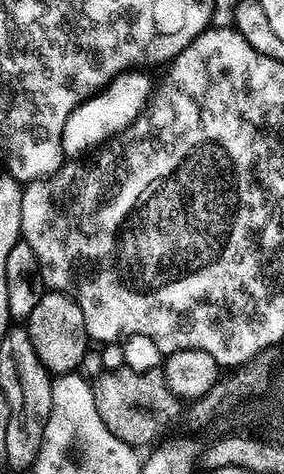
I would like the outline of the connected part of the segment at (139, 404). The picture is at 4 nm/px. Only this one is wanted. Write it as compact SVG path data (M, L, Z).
M128 365L99 372L92 383L94 402L110 432L127 444L140 446L153 441L174 419L180 417L180 399L166 384L160 367L135 371Z

